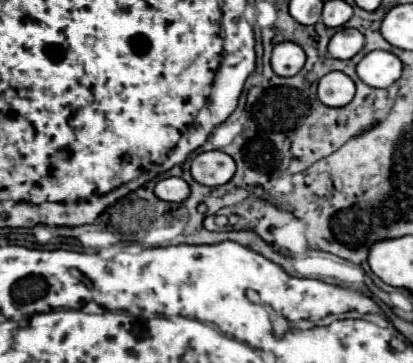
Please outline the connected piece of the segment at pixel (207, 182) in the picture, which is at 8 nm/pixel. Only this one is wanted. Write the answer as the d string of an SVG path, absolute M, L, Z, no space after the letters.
M199 152L191 162L191 176L203 186L221 186L235 174L235 162L225 152Z

